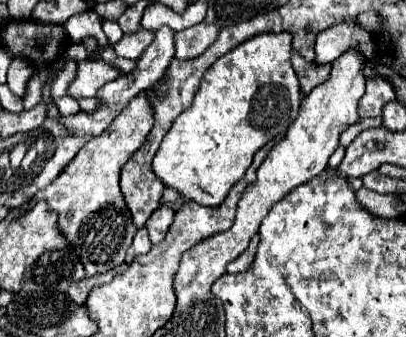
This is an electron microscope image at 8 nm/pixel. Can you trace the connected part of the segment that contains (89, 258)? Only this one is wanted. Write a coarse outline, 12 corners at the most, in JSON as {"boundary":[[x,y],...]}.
{"boundary":[[140,93],[46,189],[86,277],[124,263],[136,227],[120,167],[144,143]]}

